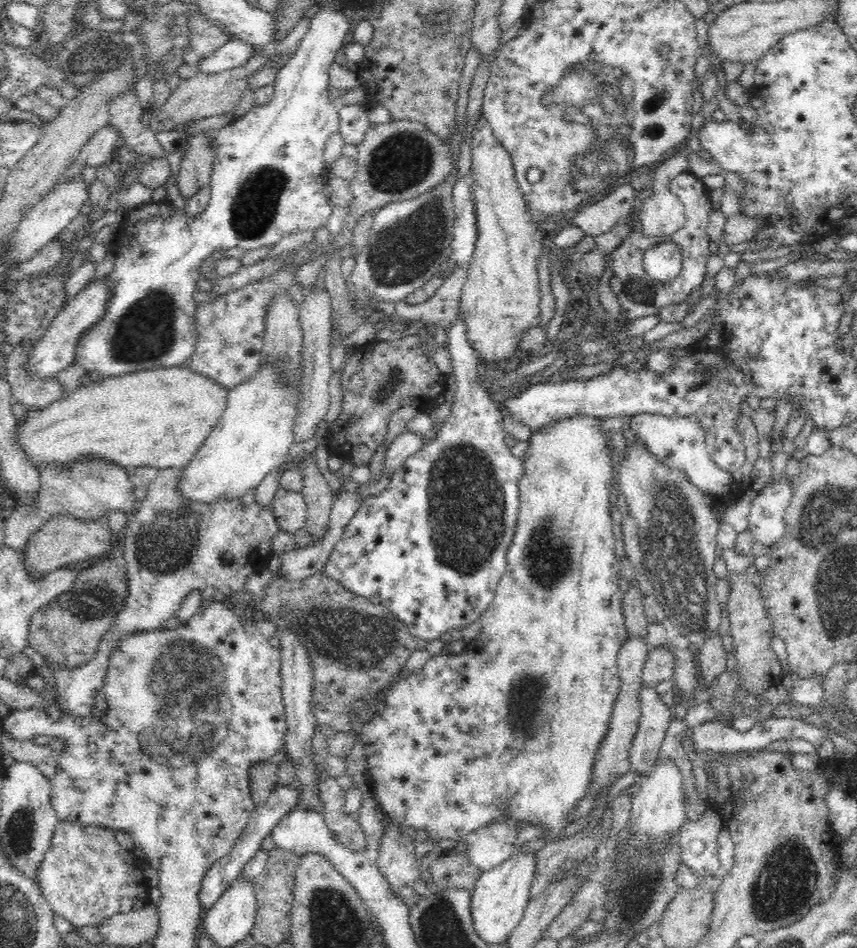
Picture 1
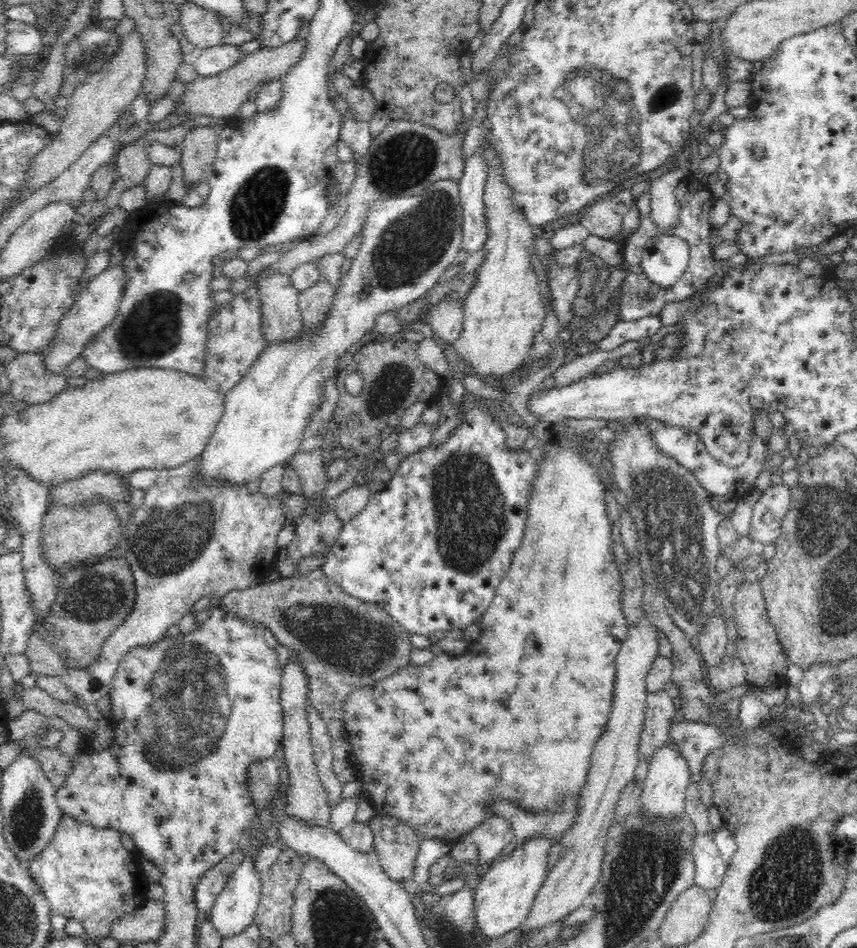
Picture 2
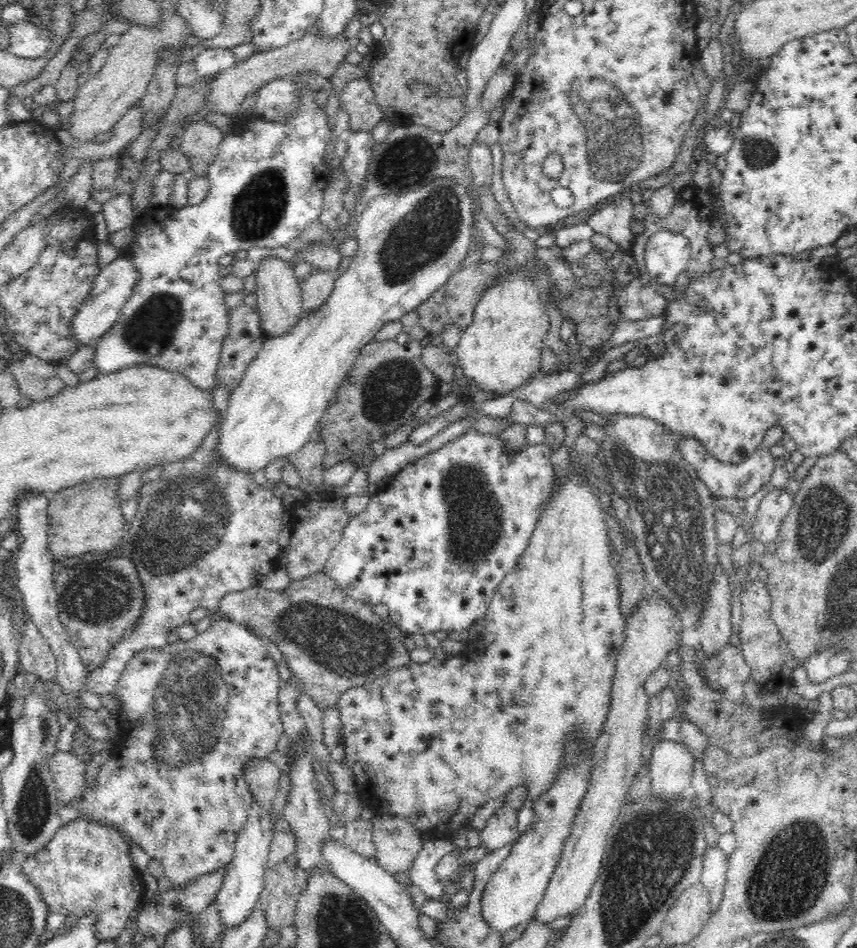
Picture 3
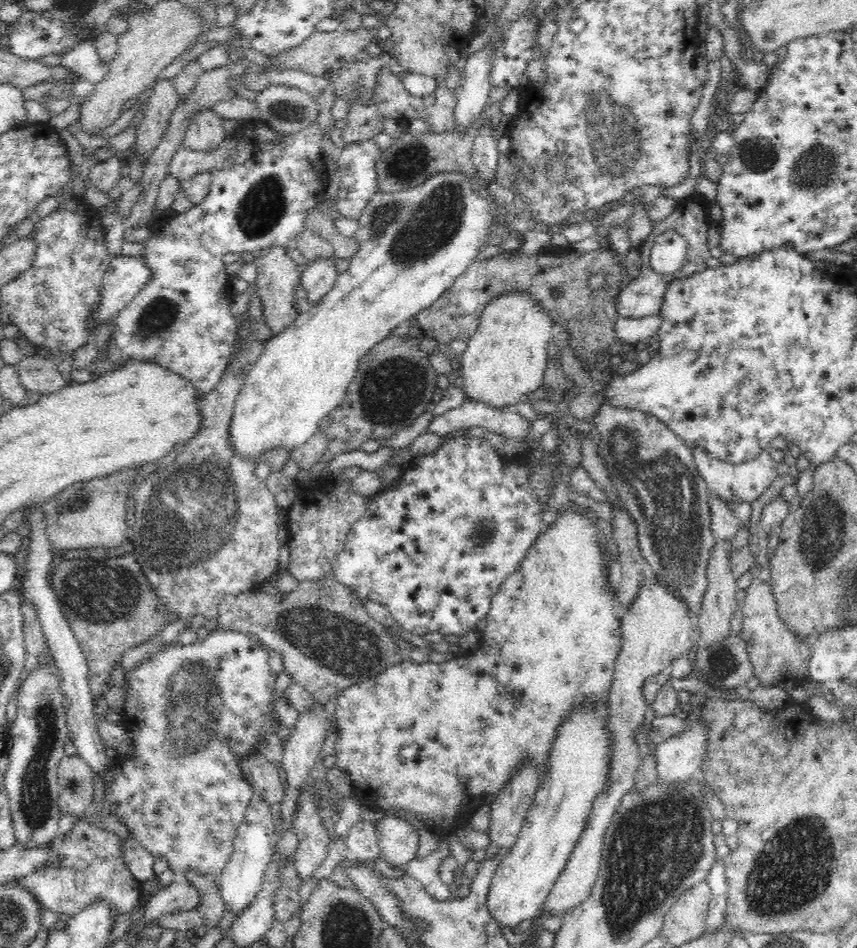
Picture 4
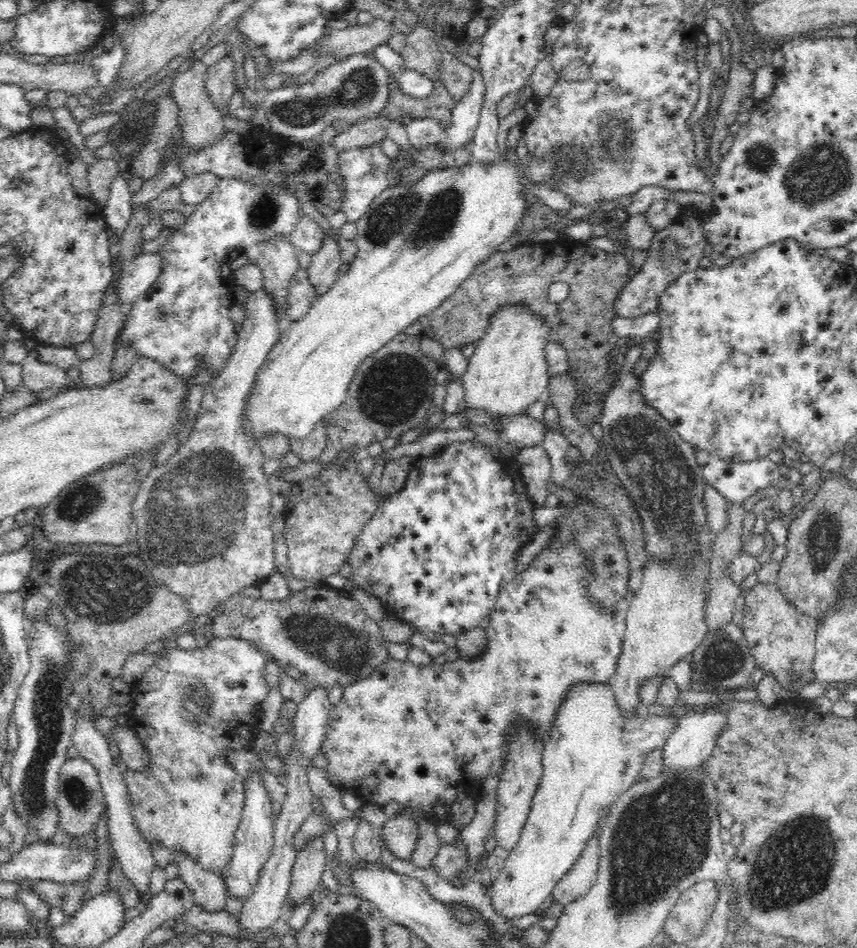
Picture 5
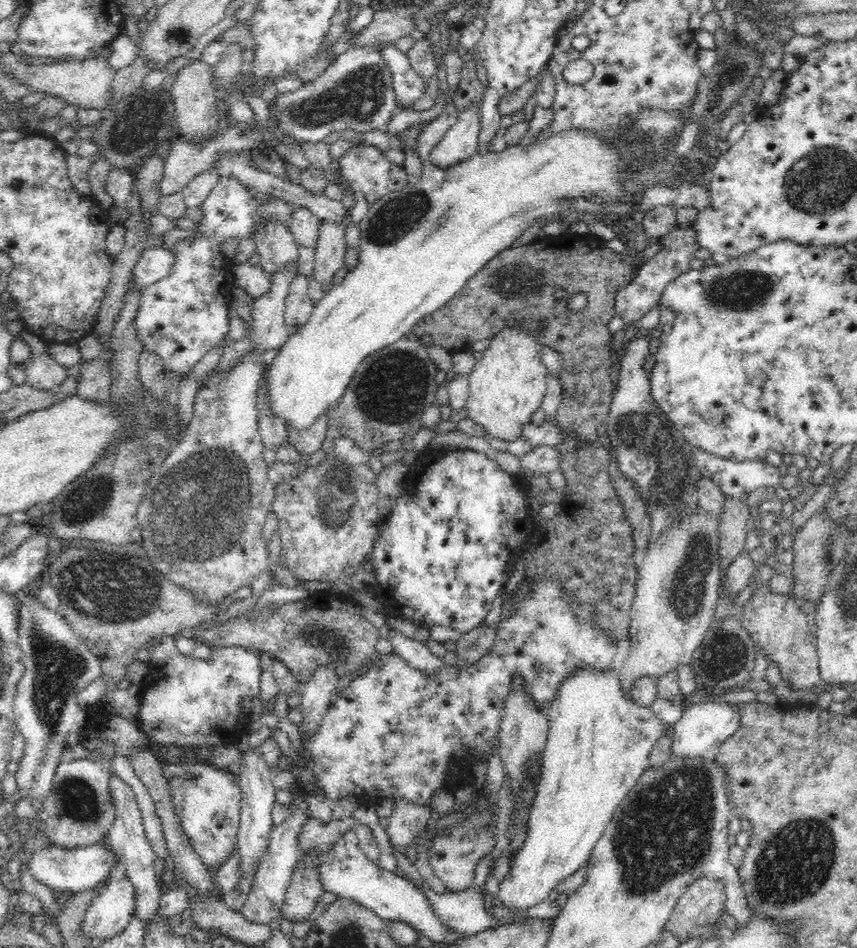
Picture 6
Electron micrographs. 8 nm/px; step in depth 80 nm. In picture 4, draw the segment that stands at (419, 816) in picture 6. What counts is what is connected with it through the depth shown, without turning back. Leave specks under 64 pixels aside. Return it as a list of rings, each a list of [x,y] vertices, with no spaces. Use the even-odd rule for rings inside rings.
[[[386,814],[375,825],[381,858],[397,868],[408,864],[418,854],[419,834],[408,821],[393,814]]]

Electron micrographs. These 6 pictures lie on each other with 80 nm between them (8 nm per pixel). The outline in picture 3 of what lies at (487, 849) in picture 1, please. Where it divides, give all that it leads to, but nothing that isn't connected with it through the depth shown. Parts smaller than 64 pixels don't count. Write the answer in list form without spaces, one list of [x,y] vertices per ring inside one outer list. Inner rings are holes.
[[[525,784],[512,788],[503,798],[506,799],[506,804],[498,808],[486,821],[486,826],[479,831],[481,845],[486,846],[489,853],[506,846],[509,842],[516,841],[520,834],[518,833],[517,812],[529,800]]]

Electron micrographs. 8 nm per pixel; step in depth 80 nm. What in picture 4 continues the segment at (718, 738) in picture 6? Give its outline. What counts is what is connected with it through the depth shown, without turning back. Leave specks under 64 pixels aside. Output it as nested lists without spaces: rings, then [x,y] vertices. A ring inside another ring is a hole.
[[[689,717],[682,734],[676,734],[676,736],[672,736],[672,738],[668,738],[668,740],[655,746],[657,782],[663,782],[670,786],[670,784],[686,782],[690,776],[700,775],[699,771],[707,746],[708,735],[705,726],[701,722],[697,722],[695,717]]]

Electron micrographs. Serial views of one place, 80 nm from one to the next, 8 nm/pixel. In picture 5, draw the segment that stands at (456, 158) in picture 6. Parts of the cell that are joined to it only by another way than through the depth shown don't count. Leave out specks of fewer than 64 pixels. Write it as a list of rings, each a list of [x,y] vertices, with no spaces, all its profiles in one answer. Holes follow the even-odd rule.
[[[481,70],[472,71],[472,86],[462,102],[457,102],[451,115],[451,126],[444,134],[444,149],[458,149],[471,146],[479,124],[484,105],[486,84]]]

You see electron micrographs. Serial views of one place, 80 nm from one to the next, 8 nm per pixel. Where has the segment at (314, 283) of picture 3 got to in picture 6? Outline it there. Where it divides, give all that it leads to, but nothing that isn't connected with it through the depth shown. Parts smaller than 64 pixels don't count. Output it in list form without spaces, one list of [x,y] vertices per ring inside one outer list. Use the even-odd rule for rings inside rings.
[[[321,220],[312,277],[322,286],[332,285],[336,272],[345,267],[348,246],[344,239],[345,228],[342,224]]]

